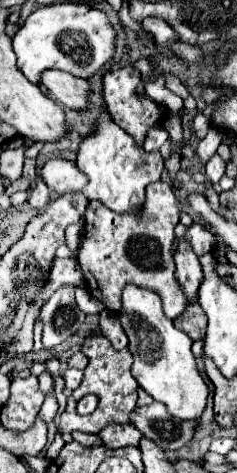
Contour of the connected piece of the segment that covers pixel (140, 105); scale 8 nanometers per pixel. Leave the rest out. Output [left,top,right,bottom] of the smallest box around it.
[104,68,166,142]

